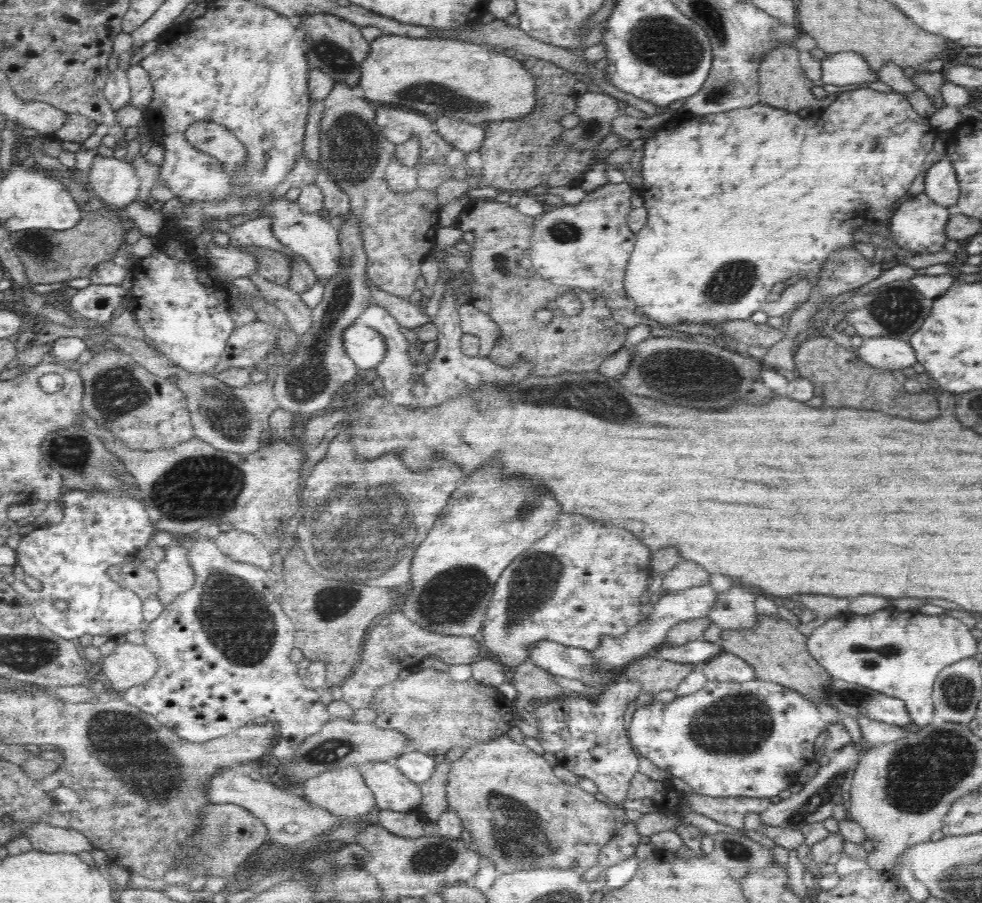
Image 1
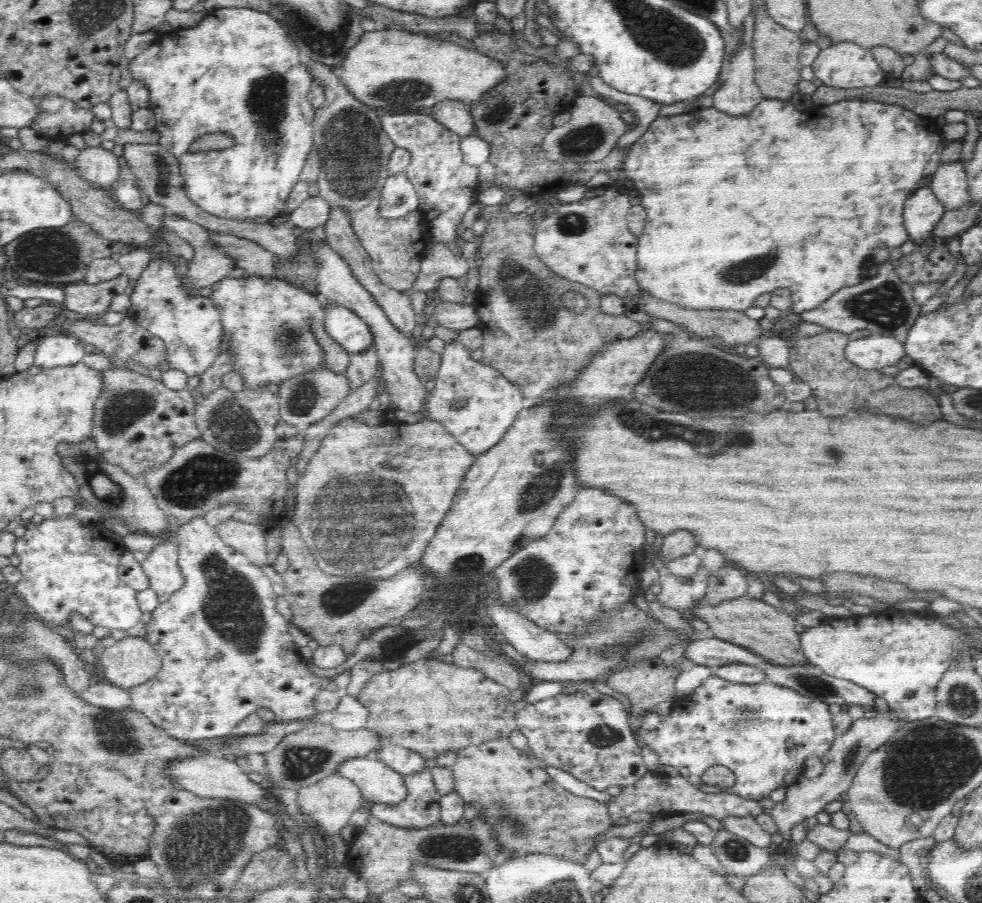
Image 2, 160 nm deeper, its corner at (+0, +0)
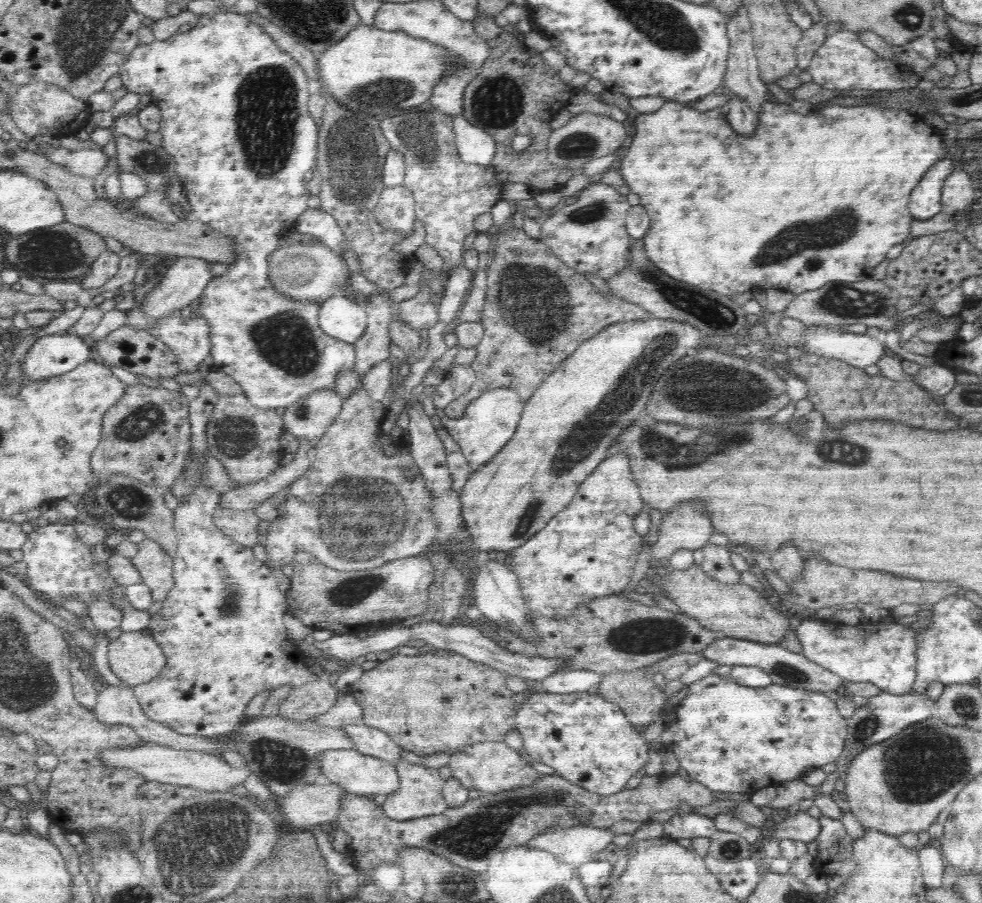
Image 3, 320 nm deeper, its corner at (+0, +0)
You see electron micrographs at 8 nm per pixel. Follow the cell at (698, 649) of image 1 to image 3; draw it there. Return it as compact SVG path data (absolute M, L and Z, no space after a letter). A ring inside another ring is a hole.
M722 636L722 638L718 638L713 644L710 644L702 654L704 659L718 662L721 665L760 667L760 669L770 675L773 683L806 691L824 694L830 691L841 693L845 683L842 678L838 678L832 671L825 670L824 667L808 660L802 654L794 654L794 652L788 651L781 644L758 644L748 640Z

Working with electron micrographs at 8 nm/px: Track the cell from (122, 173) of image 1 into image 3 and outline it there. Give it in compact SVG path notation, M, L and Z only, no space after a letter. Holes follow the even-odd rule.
M32 140L30 147L35 149L37 153L48 158L55 164L68 168L76 176L95 178L104 170L109 159L99 149L85 149L78 151L70 151L60 146L36 144Z

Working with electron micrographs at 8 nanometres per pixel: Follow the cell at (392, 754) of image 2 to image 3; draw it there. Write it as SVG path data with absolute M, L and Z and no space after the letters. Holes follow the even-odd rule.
M363 724L342 726L342 730L352 739L354 748L363 755L382 758L393 765L402 760L402 748L390 738L390 735L376 728L365 727Z

